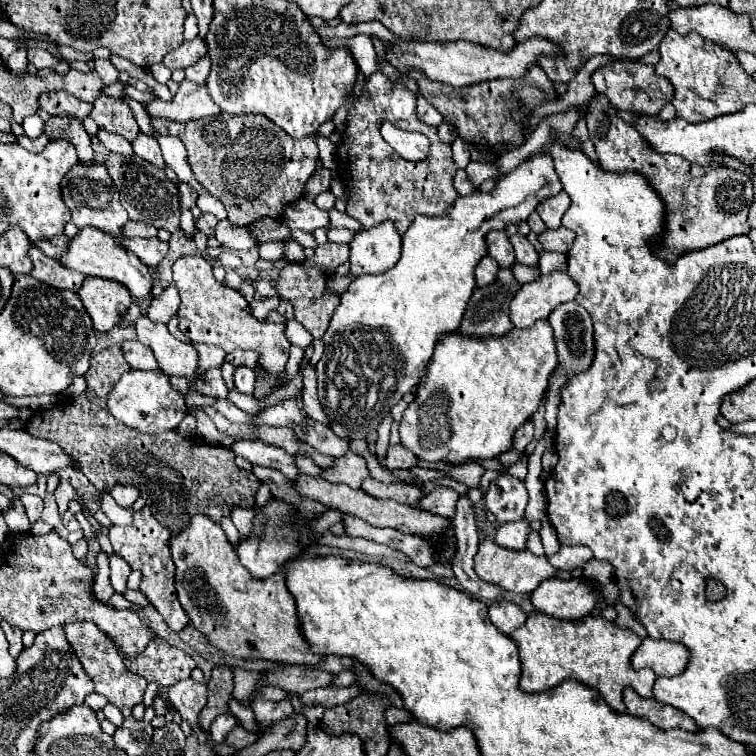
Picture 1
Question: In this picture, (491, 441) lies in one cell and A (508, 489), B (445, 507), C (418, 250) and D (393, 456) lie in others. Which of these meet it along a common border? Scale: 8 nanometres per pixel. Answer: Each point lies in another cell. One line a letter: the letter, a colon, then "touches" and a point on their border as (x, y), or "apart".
A: apart
B: apart
C: touches (432, 355)
D: touches (411, 450)

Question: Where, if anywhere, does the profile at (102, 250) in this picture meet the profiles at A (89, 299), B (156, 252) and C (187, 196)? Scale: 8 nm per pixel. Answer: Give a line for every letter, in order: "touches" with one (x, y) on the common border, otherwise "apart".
A: touches (111, 279)
B: touches (133, 252)
C: apart

